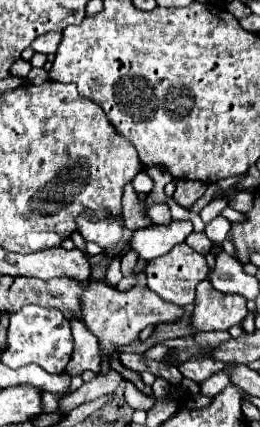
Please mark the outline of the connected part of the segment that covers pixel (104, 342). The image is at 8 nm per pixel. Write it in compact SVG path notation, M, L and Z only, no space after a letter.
M143 271L135 274L136 286L130 290L119 291L116 288L106 286L104 282L94 282L94 294L90 288L90 282L82 284L82 298L80 298L80 312L86 328L98 338L100 344L100 354L102 354L102 366L98 374L104 374L110 370L110 356L118 354L122 346L134 342L146 326L156 326L160 322L174 322L182 316L182 308L176 304L170 304L156 296L150 288L146 288L147 276Z

